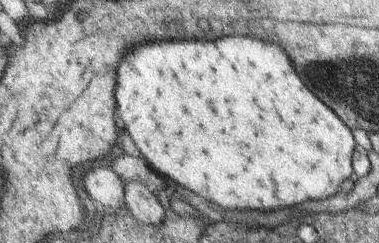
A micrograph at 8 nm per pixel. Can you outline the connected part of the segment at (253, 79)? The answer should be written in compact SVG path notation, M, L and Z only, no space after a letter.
M227 37L213 43L207 41L167 41L167 43L151 43L139 45L133 53L129 53L119 67L119 115L123 119L123 127L139 145L141 156L161 175L175 184L200 195L211 203L225 209L237 211L273 211L294 207L309 200L324 200L340 191L340 185L351 175L351 151L357 146L353 143L351 131L339 121L339 117L327 109L317 97L313 97L307 87L297 79L295 71L289 69L291 63L285 57L283 49L275 45L265 45L247 37Z

